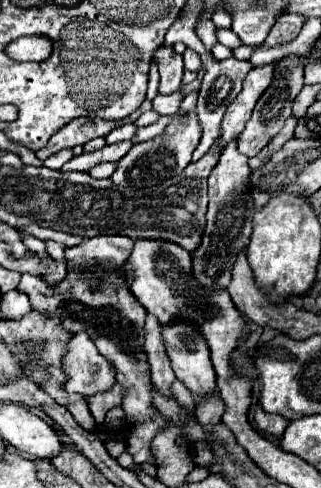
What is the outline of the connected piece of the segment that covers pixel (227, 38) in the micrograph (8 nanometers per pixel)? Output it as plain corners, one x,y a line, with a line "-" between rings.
216,28
216,38
218,38
218,42
220,44
224,44
224,46
228,46
228,48
238,48
238,46
242,46
242,42
240,42
240,38
232,32
232,30
224,30
224,28

